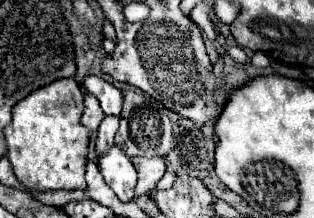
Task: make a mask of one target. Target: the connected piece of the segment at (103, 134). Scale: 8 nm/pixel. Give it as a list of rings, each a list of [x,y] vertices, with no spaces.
[[[105,116],[103,122],[99,124],[99,130],[97,130],[97,156],[107,152],[111,146],[113,146],[113,136],[119,128],[119,116]]]

